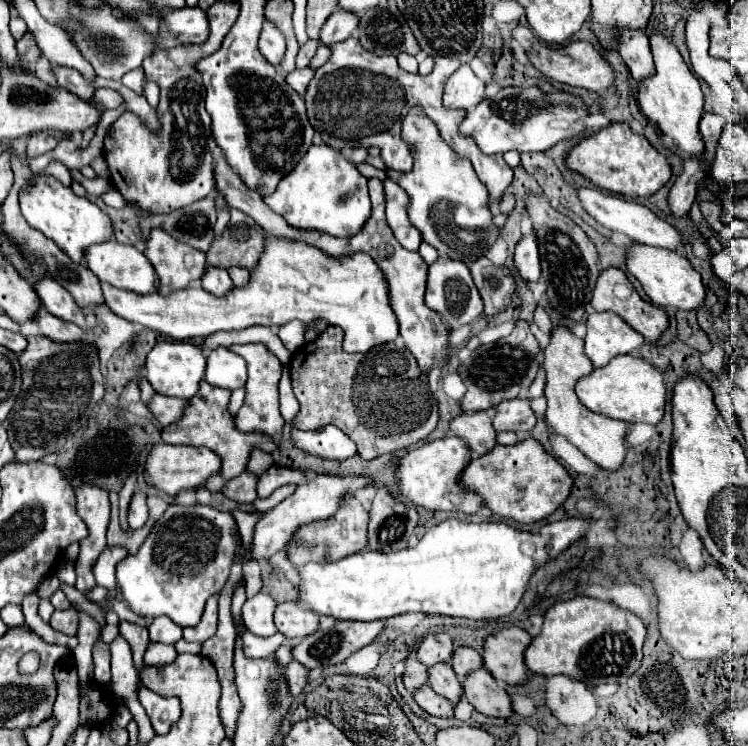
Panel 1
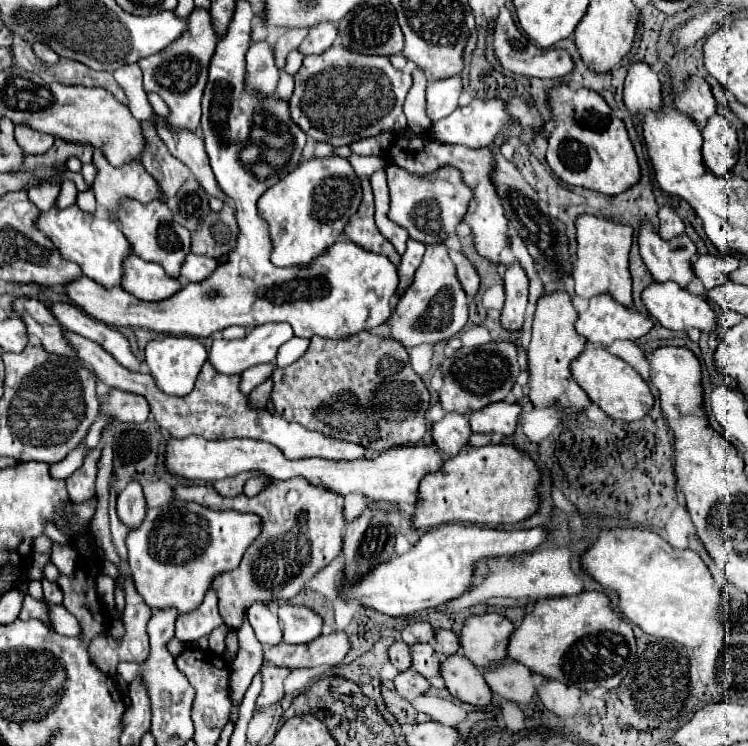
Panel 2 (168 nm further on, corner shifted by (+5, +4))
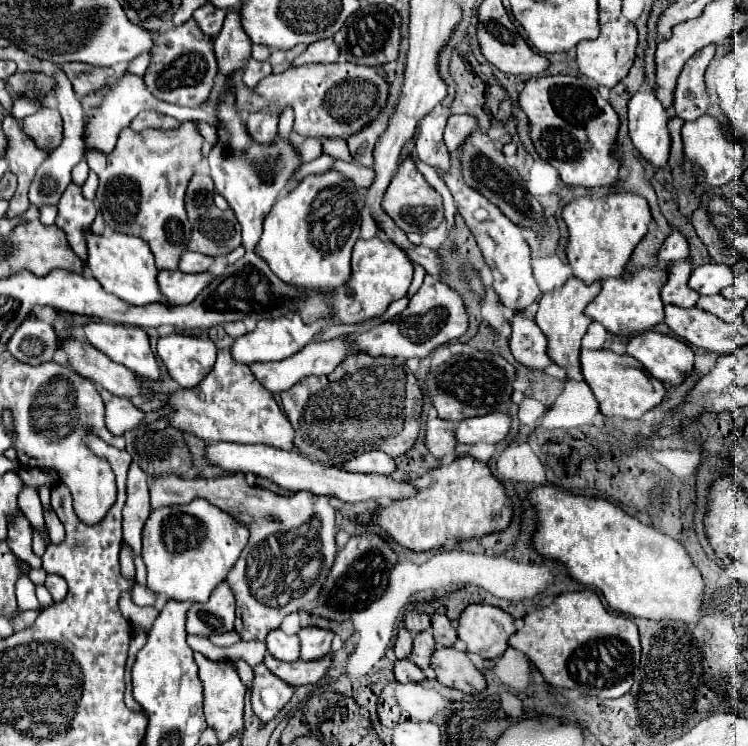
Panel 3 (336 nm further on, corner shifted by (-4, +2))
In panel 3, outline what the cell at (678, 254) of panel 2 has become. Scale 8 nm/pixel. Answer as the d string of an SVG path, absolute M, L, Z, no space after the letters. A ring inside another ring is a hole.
M679 260L671 266L669 270L669 278L667 284L661 290L661 300L663 304L673 304L673 306L681 306L681 308L693 308L699 294L693 292L687 286L691 274L691 260Z

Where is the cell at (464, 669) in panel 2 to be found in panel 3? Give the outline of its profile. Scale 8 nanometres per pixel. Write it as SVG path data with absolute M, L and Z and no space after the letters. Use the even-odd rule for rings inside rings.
M437 648L431 656L431 668L443 686L477 694L485 688L485 676L473 666L465 652L455 648Z

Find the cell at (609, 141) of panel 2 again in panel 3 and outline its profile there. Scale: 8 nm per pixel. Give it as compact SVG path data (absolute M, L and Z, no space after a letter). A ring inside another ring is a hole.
M569 74L529 78L517 104L527 114L535 152L559 170L565 184L591 188L617 182L619 162L609 156L609 150L619 130L619 118L599 90L591 88L591 82Z

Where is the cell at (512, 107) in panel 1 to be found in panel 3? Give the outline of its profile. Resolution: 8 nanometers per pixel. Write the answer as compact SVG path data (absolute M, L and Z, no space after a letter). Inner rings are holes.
M469 114L461 116L449 116L447 126L445 126L445 144L449 152L457 152L463 144L463 140L477 128L477 118Z

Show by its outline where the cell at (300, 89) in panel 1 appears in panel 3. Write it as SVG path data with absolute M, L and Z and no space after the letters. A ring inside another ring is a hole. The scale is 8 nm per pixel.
M287 108L287 110L279 116L277 136L279 136L279 138L283 138L283 140L287 140L287 138L289 138L289 134L291 134L291 130L293 130L293 110L291 110L291 108Z

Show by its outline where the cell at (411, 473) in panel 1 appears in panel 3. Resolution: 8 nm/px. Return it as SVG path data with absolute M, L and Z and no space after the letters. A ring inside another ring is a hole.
M213 442L207 446L207 458L221 466L223 470L233 472L253 472L255 476L263 476L287 490L299 492L307 490L313 494L325 494L339 498L343 502L363 502L363 500L375 500L375 498L411 498L415 488L407 484L405 480L395 482L389 476L377 476L377 474L353 474L339 468L327 468L317 462L311 462L309 458L297 454L297 452L285 452L267 444L235 444L235 442Z

